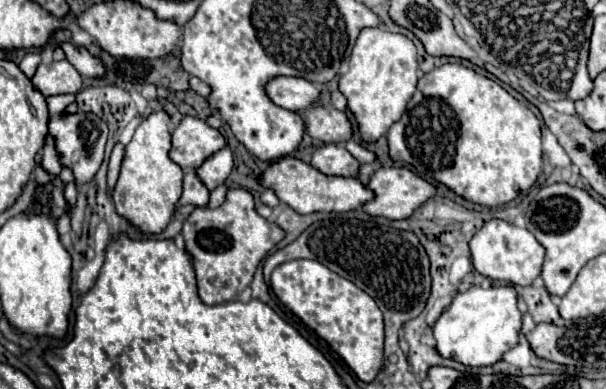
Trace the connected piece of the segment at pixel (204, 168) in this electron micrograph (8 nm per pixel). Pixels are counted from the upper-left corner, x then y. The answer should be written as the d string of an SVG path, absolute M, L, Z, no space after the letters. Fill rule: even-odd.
M224 146L220 152L216 152L214 156L210 156L200 168L198 168L198 176L200 180L206 184L208 190L214 190L216 186L224 184L226 178L230 176L234 168L234 160L232 160L232 152L228 146Z

